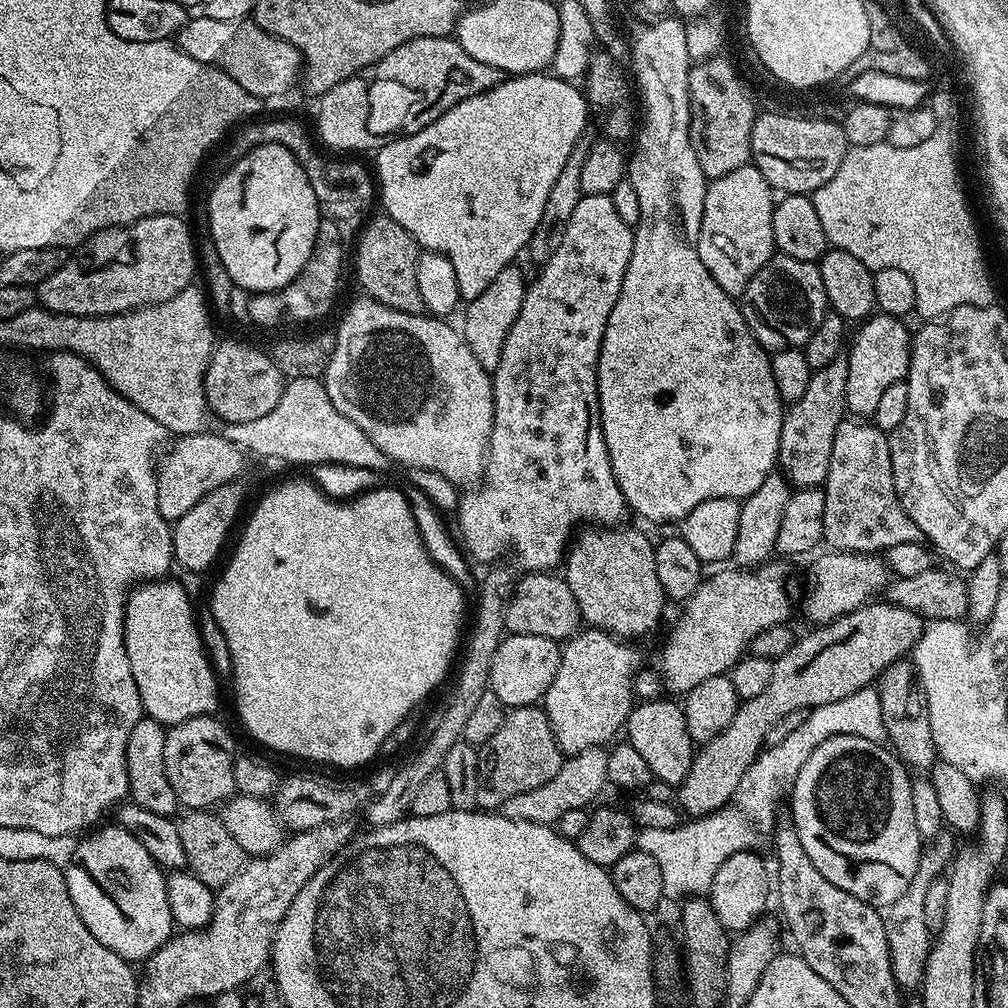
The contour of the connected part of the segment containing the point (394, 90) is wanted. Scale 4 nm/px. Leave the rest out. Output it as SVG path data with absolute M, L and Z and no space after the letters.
M451 35L423 36L402 42L383 56L371 73L368 93L370 134L381 138L409 136L434 122L466 98L474 98L499 84L502 73L478 58L470 58Z

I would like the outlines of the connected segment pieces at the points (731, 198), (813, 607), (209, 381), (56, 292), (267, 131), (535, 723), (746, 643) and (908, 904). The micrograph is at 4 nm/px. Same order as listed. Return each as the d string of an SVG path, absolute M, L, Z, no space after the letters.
M755 163L743 164L738 170L730 170L730 174L722 174L717 180L709 183L702 210L702 226L698 234L698 258L702 258L702 266L710 270L710 278L726 290L726 294L733 298L743 297L746 286L750 286L750 278L766 266L766 262L776 252L774 242L774 190L762 178L762 174L756 169Z
M828 550L812 564L804 580L804 616L809 625L828 624L842 618L885 591L890 583L887 563L868 552L838 552Z
M224 340L215 345L204 375L204 397L217 421L225 424L254 422L262 414L270 414L282 398L286 377L280 372L267 351L259 352L240 340Z
M179 215L147 216L133 224L103 228L89 236L58 270L54 270L54 274L50 274L50 278L36 285L34 291L39 307L67 316L116 316L120 312L147 308L150 304L161 304L174 298L193 283L192 275L198 272L198 248L196 252L192 232L180 219Z
M272 116L269 120L259 120L252 122L257 122L257 124L250 125L241 136L234 137L232 141L229 139L223 145L223 148L225 147L224 152L217 151L215 153L220 166L232 164L237 158L244 156L251 148L256 148L260 144L286 146L286 150L290 150L290 154L294 154L294 158L298 158L298 162L306 170L306 174L314 186L314 198L320 196L318 200L324 200L324 208L328 208L328 214L324 219L334 222L338 226L338 230L341 231L341 238L345 242L355 241L360 229L364 227L373 211L373 209L371 210L372 200L374 204L378 196L378 188L374 183L373 173L369 169L367 172L356 161L359 159L337 158L335 155L325 154L318 147L313 133L309 129L308 133L298 121L291 120L288 116Z
M540 706L511 709L505 715L502 726L498 726L497 732L485 744L479 745L478 751L478 805L484 810L498 810L506 798L522 794L522 790L534 790L534 786L542 786L542 782L550 782L566 759L554 738L548 715Z
M765 562L747 570L731 566L725 572L716 572L713 576L711 573L700 581L698 590L694 590L692 597L683 605L684 613L673 626L658 663L664 687L669 693L687 694L698 686L698 682L706 682L706 678L725 675L749 651L752 640L762 634L762 630L789 619L787 616L792 612L792 604L788 601L788 584L784 581L783 566L776 563Z
M942 830L935 838L929 841L920 852L918 868L910 880L906 893L894 902L885 913L887 926L887 945L890 946L891 970L896 983L901 989L916 989L923 983L925 962L932 945L932 934L926 926L926 914L923 912L923 903L926 902L926 893L933 880L939 879L952 862L956 845L955 835L948 830Z

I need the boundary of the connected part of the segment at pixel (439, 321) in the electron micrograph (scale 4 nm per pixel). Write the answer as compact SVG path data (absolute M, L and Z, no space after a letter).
M371 298L359 299L345 310L340 325L334 328L336 345L322 375L326 394L330 394L330 402L334 402L334 406L338 406L338 410L342 414L346 414L346 418L350 418L350 422L354 422L354 426L362 426L362 430L368 435L370 442L374 442L374 446L378 446L378 450L382 450L382 454L387 456L389 461L396 463L397 460L398 463L405 464L408 470L437 472L442 474L442 478L446 478L457 486L475 485L484 474L488 443L494 422L494 394L492 393L491 375L478 362L478 358L474 358L474 354L470 354L470 346L466 346L463 335L457 329L455 332L448 325L447 319L394 310L390 306L379 304L377 300Z

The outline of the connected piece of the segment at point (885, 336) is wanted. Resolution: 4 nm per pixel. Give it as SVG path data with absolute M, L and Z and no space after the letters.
M873 314L859 325L856 337L851 337L846 352L848 373L846 374L846 409L853 417L870 418L878 410L878 402L886 386L904 380L910 366L910 350L913 333L898 316Z

